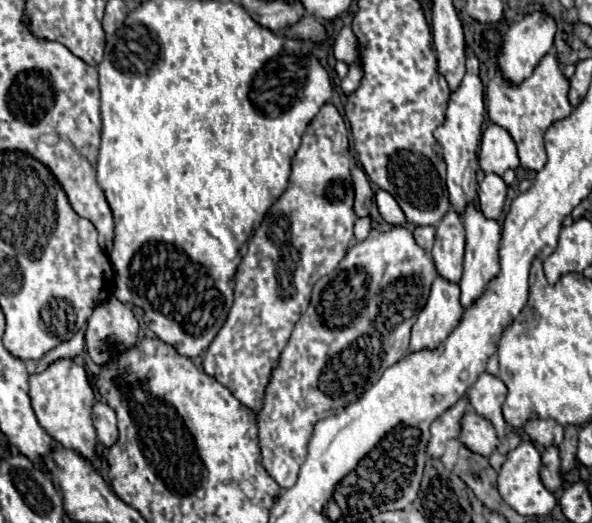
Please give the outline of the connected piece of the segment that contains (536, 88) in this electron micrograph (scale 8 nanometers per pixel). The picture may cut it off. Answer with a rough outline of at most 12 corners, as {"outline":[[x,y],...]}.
{"outline":[[546,55],[518,87],[494,73],[488,115],[518,147],[546,163],[544,131],[572,113],[568,81]]}

